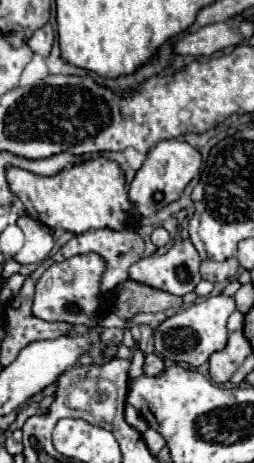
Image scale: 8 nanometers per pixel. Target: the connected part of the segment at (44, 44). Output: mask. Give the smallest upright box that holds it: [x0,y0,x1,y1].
[28,24,54,56]

